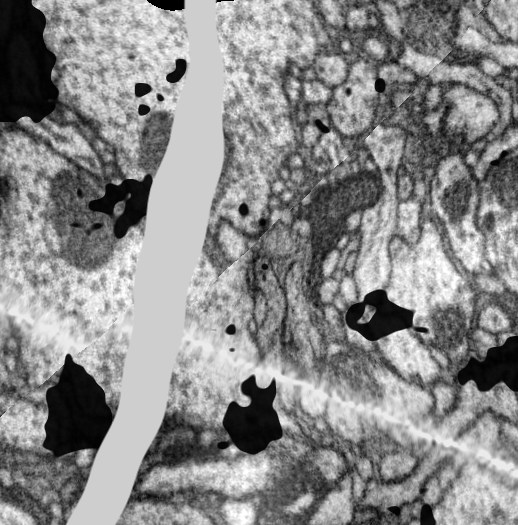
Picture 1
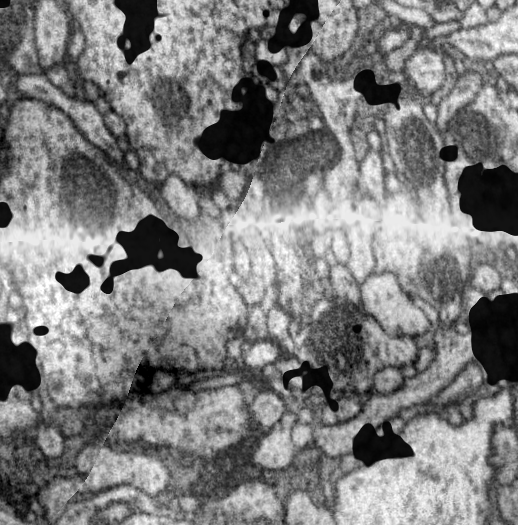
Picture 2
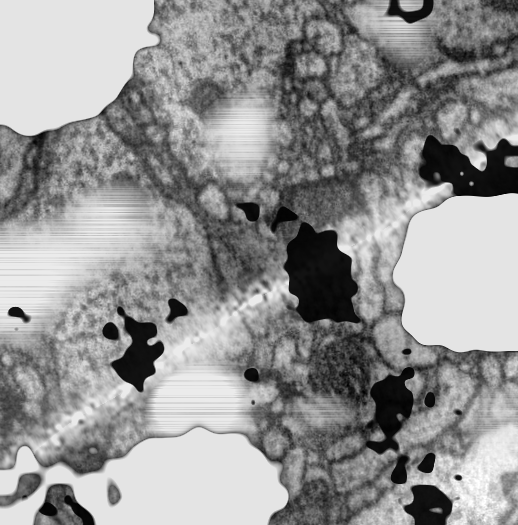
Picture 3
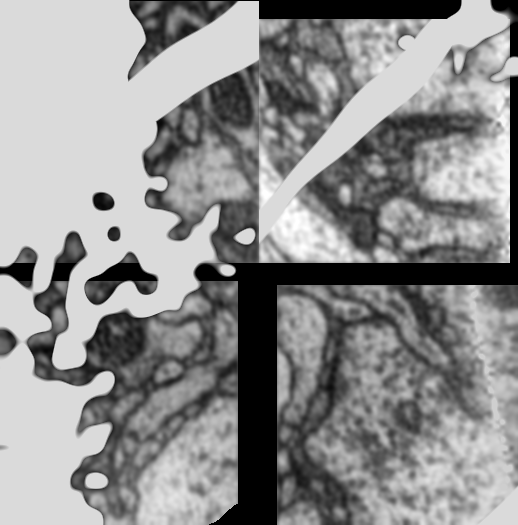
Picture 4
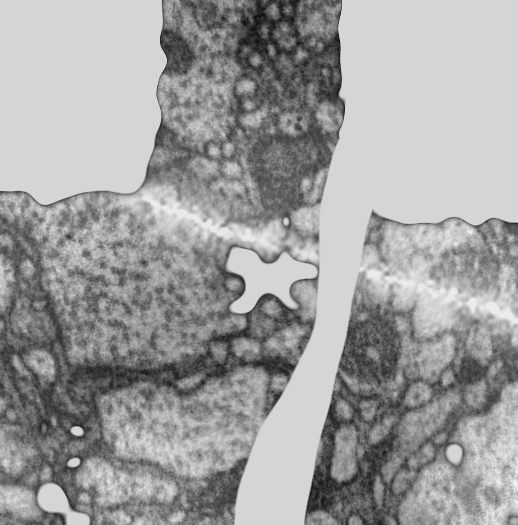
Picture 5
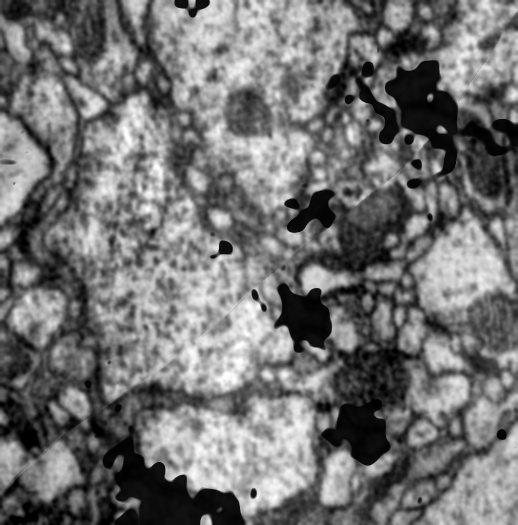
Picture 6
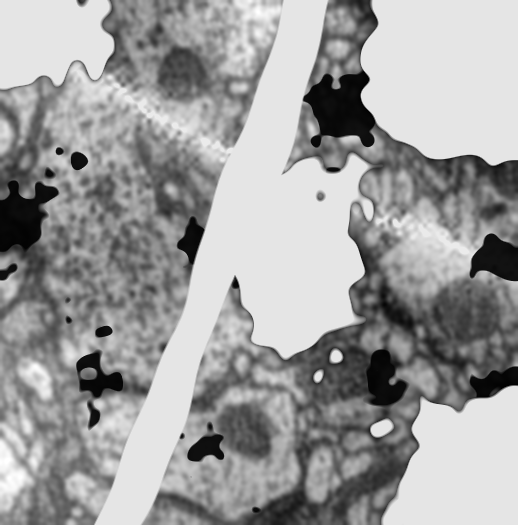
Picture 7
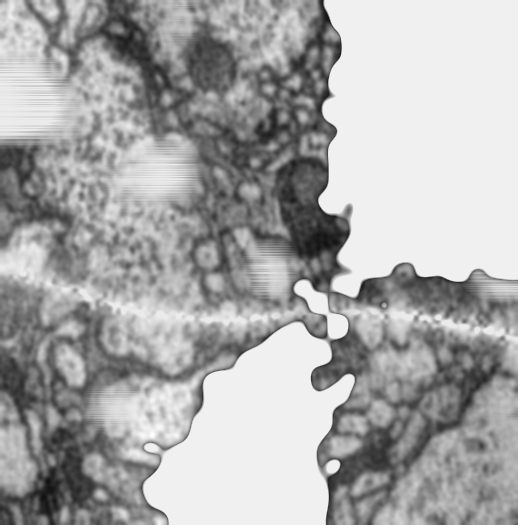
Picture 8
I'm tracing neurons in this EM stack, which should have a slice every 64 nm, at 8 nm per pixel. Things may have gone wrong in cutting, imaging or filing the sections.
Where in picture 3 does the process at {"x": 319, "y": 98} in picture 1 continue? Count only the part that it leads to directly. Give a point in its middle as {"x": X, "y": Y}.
{"x": 305, "y": 65}

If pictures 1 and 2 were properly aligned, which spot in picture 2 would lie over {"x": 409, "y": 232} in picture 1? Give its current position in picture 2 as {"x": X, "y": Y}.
{"x": 375, "y": 195}

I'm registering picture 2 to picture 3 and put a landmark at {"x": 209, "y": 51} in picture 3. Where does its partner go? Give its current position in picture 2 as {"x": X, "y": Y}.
{"x": 168, "y": 42}

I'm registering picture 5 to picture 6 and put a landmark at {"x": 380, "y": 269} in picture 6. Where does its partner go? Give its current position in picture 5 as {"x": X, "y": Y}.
{"x": 302, "y": 218}

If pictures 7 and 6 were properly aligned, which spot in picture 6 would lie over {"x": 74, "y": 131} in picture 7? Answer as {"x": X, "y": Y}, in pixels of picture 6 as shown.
{"x": 114, "y": 157}

